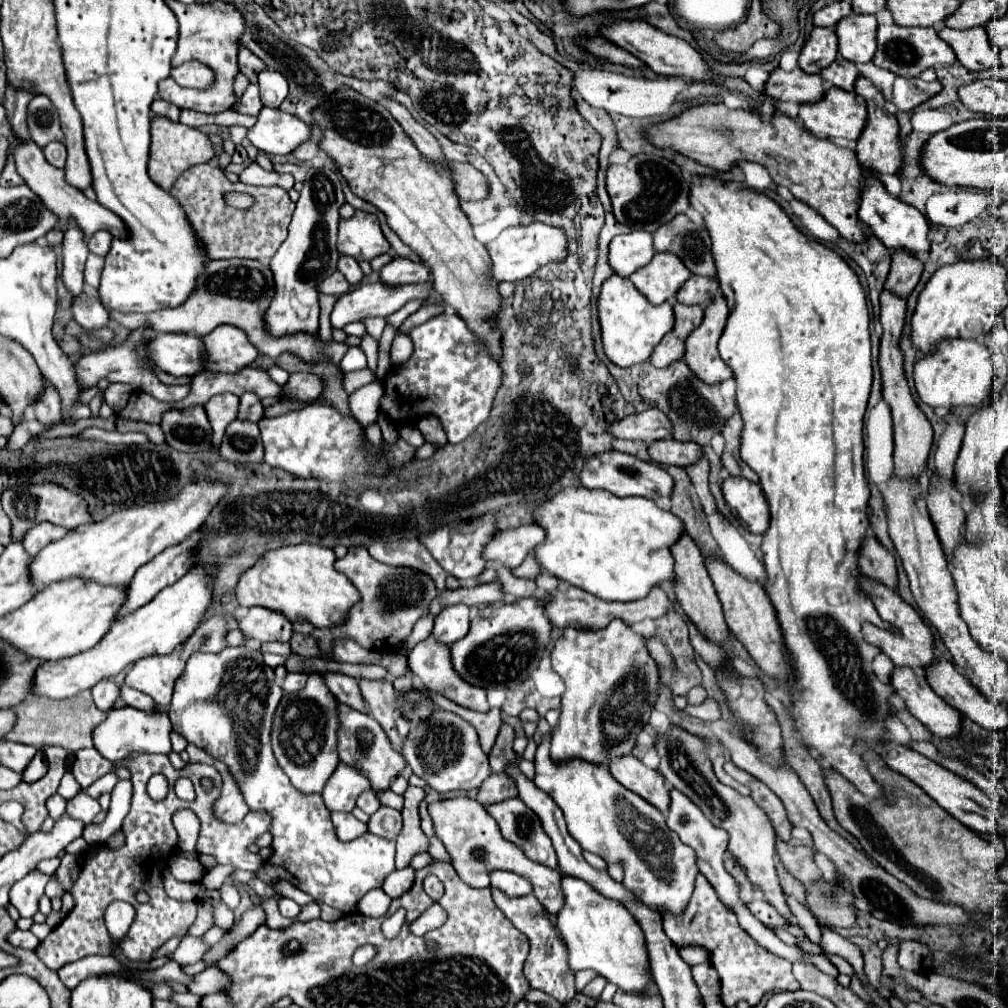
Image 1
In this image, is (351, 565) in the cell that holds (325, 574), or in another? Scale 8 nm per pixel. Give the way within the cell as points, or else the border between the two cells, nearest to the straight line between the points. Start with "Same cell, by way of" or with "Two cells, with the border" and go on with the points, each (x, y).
Two cells, with the border (337, 559), (334, 563), (336, 571), (346, 574), (352, 585), (360, 592), (360, 600), (355, 605), (352, 605), (352, 608), (345, 614)

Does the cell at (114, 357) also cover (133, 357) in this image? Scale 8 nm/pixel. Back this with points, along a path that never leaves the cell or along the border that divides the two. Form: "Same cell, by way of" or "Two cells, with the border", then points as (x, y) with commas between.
Same cell, by way of (123, 360)

